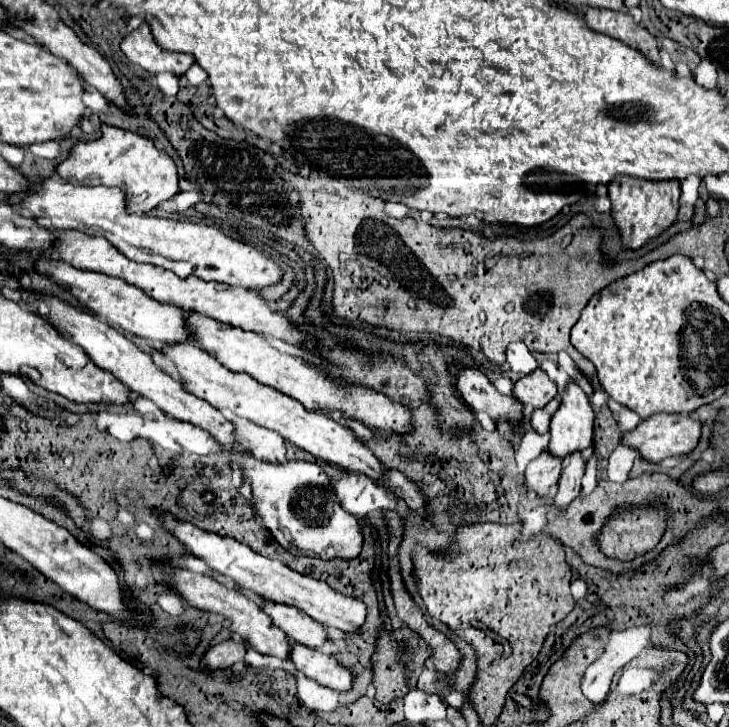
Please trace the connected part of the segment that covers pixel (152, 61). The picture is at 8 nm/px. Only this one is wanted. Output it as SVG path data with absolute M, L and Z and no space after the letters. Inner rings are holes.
M141 23L135 31L125 35L125 39L121 41L121 51L133 65L139 65L153 75L157 75L161 71L171 71L175 75L183 75L195 63L193 55L161 49L155 43L147 23Z

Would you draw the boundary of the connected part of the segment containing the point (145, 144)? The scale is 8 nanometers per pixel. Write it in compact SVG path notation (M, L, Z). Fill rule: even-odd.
M101 125L101 137L95 141L87 141L83 143L79 149L79 153L85 159L75 161L61 161L55 171L57 173L81 173L85 177L91 177L91 181L81 183L71 179L73 183L79 185L115 185L125 193L125 201L127 201L127 209L129 213L147 213L151 209L155 209L161 201L171 199L179 187L177 187L177 169L173 159L167 153L159 153L153 145L151 139L141 137L137 133L131 131L123 131L111 125Z

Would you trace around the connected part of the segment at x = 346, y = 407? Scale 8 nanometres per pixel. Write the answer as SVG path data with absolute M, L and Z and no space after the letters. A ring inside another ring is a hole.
M193 311L187 313L185 323L187 323L187 329L189 329L191 341L201 345L205 351L213 353L221 365L225 365L231 371L249 373L259 383L275 387L277 391L301 401L307 409L327 407L327 409L333 409L333 411L341 411L347 419L361 421L367 427L381 427L381 429L387 429L387 431L393 431L393 433L407 433L411 429L409 409L403 407L401 403L395 403L389 397L385 397L377 391L365 389L365 387L351 387L351 389L339 387L337 383L329 381L323 371L309 367L299 357L277 351L257 333L237 329L233 325L215 321L211 317L205 317L205 315L193 313Z

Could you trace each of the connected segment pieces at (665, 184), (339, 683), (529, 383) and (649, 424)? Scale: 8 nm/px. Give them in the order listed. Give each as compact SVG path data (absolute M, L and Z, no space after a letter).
M617 177L607 187L609 187L613 219L621 229L623 243L631 249L645 245L649 239L657 237L677 219L677 211L679 211L677 181L645 181L639 177Z
M293 643L289 649L289 661L299 673L335 691L347 691L351 687L351 673L339 665L331 655L319 653L301 643Z
M535 369L533 373L521 377L513 387L513 397L523 405L531 405L533 409L545 407L557 395L557 385L547 377L543 369Z
M659 413L655 417L649 417L645 421L639 423L637 429L629 431L627 435L623 435L621 443L625 447L631 447L635 451L639 451L639 455L649 461L649 463L661 463L667 457L679 457L679 455L687 455L695 449L697 441L701 437L701 423L699 419L691 417L691 415L669 415L669 413Z

